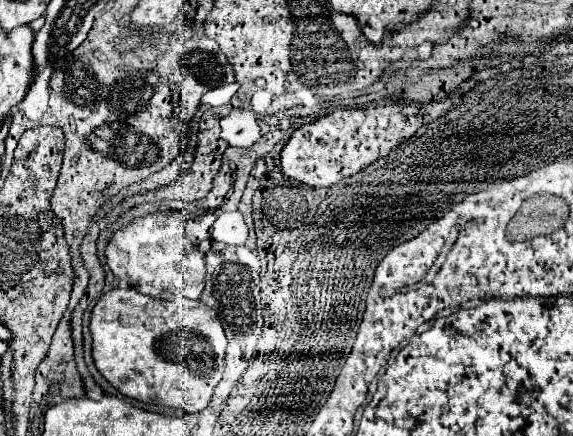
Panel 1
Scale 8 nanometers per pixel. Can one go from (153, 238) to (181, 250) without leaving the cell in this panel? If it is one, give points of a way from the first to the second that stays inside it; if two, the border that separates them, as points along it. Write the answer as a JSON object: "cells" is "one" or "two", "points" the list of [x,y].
{"cells":"one","points":[[167,241]]}

